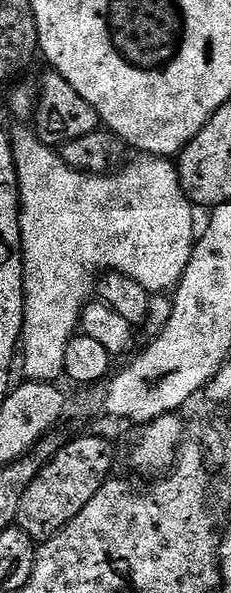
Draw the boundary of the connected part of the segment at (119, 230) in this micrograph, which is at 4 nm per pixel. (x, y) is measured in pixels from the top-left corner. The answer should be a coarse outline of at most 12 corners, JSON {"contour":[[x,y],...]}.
{"contour":[[36,147],[18,172],[25,377],[65,377],[99,278],[176,290],[177,166],[104,177]]}

